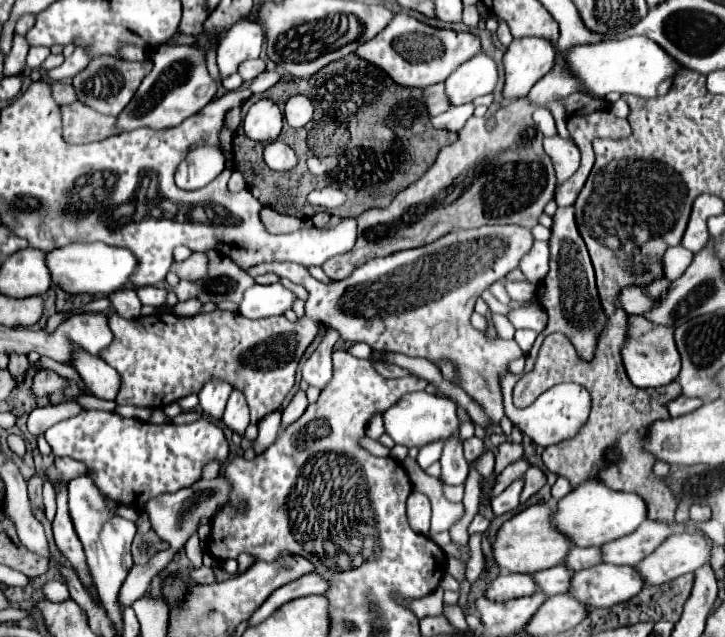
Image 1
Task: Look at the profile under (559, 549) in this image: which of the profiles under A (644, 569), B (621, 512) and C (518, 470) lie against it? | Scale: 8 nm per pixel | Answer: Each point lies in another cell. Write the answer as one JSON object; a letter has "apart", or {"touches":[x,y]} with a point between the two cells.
{"A":"apart","B":{"touches":[557,529]},"C":"apart"}

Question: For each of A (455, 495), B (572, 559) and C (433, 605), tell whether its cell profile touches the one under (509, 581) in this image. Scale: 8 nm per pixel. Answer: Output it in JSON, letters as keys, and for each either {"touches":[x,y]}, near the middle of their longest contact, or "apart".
{"A":"apart","B":"apart","C":"apart"}

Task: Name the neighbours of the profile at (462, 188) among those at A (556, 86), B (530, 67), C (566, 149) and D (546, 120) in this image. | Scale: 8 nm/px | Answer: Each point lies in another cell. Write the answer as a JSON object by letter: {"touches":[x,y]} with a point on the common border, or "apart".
{"A":{"touches":[531,102]},"B":{"touches":[516,98]},"C":{"touches":[551,162]},"D":{"touches":[535,124]}}

